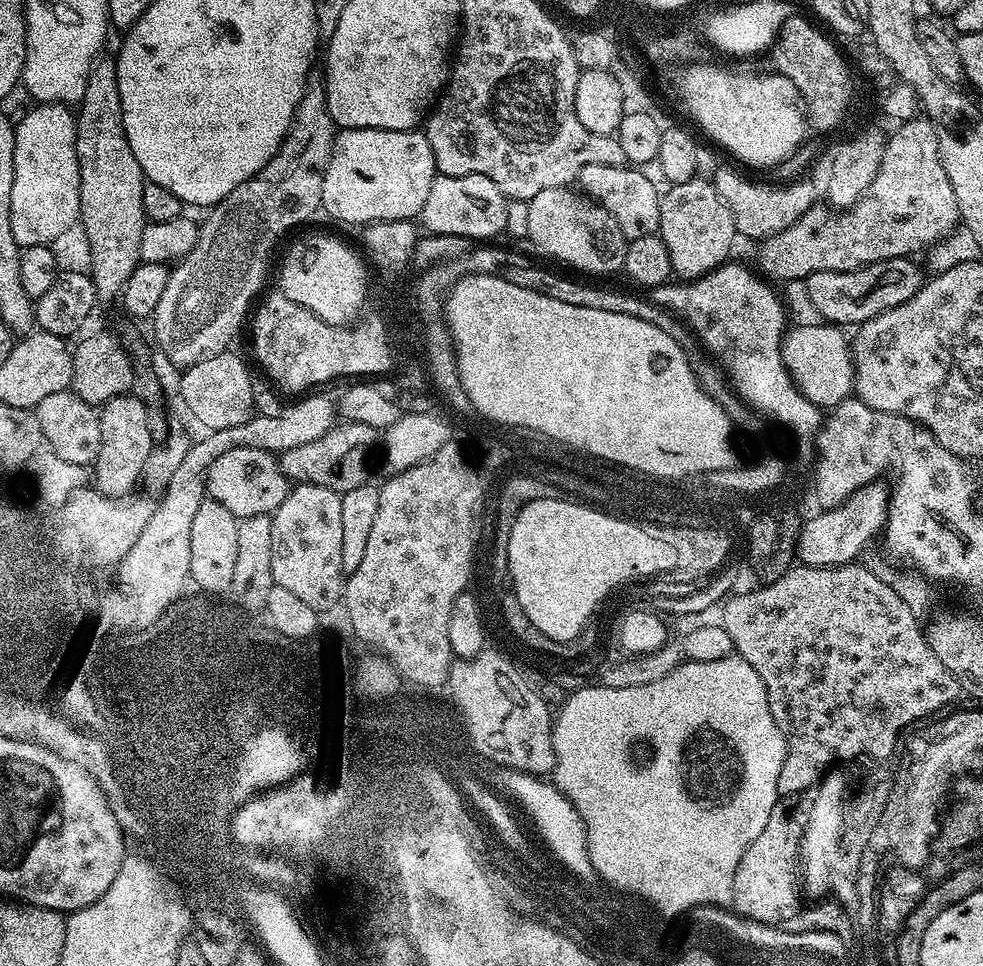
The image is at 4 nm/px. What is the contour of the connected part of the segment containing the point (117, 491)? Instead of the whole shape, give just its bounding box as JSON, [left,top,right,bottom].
[94,394,154,498]

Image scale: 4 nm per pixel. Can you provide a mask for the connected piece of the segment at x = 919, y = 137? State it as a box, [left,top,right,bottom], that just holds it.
[759,118,961,282]

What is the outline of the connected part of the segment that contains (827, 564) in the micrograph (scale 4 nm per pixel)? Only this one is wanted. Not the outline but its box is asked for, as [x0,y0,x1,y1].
[797,482,890,568]

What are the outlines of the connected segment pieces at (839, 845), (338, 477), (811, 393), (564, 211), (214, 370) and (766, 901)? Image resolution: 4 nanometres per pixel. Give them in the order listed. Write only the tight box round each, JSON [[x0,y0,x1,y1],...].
[[800,770,860,916],[279,422,378,494],[781,322,856,410],[524,187,630,276],[180,351,256,430],[736,831,802,922]]

